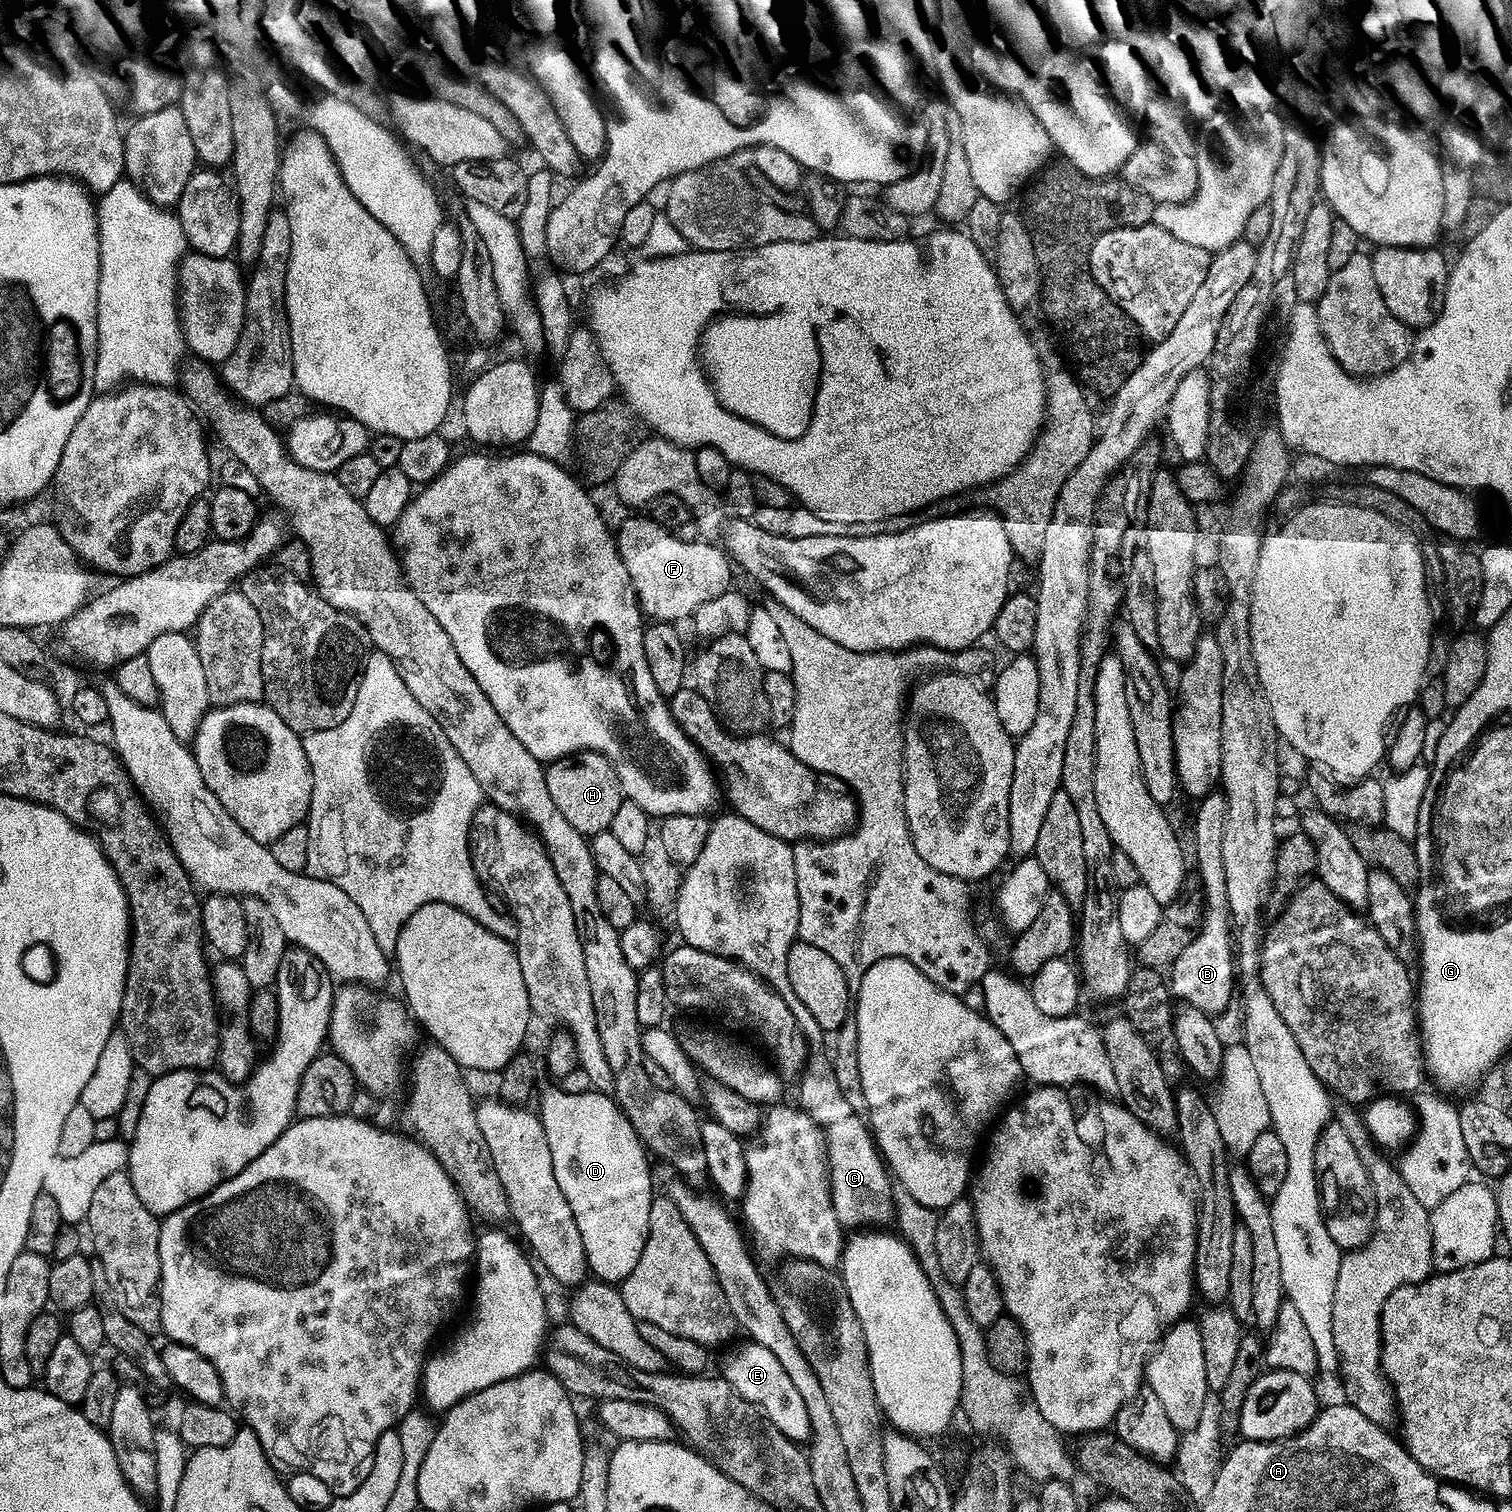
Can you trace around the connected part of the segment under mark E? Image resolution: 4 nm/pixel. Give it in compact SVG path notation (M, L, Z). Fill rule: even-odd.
M743 1342L724 1360L722 1375L726 1382L744 1400L749 1400L752 1404L763 1412L786 1438L797 1442L804 1442L812 1435L810 1430L810 1414L806 1414L806 1406L802 1402L802 1397L798 1395L798 1389L794 1387L794 1382L790 1382L790 1374L782 1370L782 1362L766 1350L766 1346Z

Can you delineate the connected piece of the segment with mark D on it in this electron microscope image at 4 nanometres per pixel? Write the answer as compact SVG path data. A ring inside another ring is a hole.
M552 1087L556 1088L548 1088L541 1094L538 1115L546 1130L546 1142L550 1142L554 1178L558 1178L566 1202L570 1202L570 1210L574 1210L574 1222L578 1222L578 1234L582 1234L582 1246L586 1246L591 1275L601 1282L625 1280L630 1270L638 1266L648 1237L650 1206L654 1199L652 1172L648 1169L649 1153L611 1095L595 1090L565 1094L563 1087Z

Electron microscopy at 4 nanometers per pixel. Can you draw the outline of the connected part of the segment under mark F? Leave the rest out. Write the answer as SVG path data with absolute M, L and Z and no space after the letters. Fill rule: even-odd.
M651 518L628 520L614 536L620 549L620 560L626 566L632 591L636 594L641 613L656 622L687 621L702 602L718 598L733 587L733 565L725 551L712 542L699 539L682 542Z

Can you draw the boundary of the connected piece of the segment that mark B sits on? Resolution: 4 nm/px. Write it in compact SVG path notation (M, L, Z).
M1213 790L1208 796L1199 797L1196 808L1196 821L1192 824L1192 840L1196 843L1196 868L1200 871L1200 884L1204 887L1202 891L1202 915L1200 917L1200 927L1196 937L1190 942L1190 946L1186 946L1186 950L1182 950L1182 954L1178 954L1178 958L1170 966L1170 991L1177 1001L1183 1002L1185 1005L1197 1008L1209 1014L1217 1014L1232 1000L1232 972L1234 976L1234 940L1230 935L1230 913L1228 910L1228 899L1226 898L1226 866L1222 866L1222 833L1226 830L1226 798L1223 791Z

